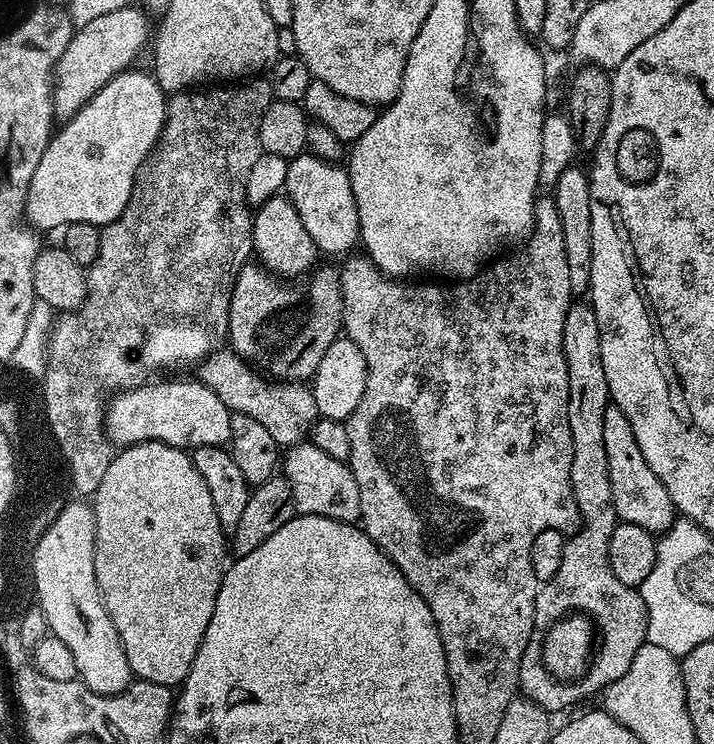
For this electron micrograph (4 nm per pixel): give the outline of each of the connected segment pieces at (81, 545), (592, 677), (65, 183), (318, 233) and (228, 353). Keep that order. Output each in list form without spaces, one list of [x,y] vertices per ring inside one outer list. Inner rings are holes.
[[[68,502],[54,522],[42,534],[32,556],[33,582],[35,599],[42,614],[46,614],[48,631],[53,636],[62,638],[62,643],[72,651],[74,663],[78,666],[78,679],[94,694],[113,696],[133,683],[130,662],[122,650],[118,630],[106,610],[100,597],[100,587],[96,581],[94,558],[96,557],[96,513],[87,503]]]
[[[573,302],[566,310],[562,346],[570,378],[570,486],[578,502],[582,523],[574,534],[565,539],[558,574],[539,585],[530,642],[526,642],[526,654],[522,654],[522,666],[518,666],[519,691],[550,714],[556,714],[595,692],[596,695],[603,693],[605,688],[618,682],[618,678],[630,670],[634,654],[638,654],[648,639],[648,615],[639,591],[626,586],[626,582],[618,582],[618,578],[614,578],[614,570],[610,570],[610,534],[614,534],[618,523],[610,490],[610,474],[606,470],[606,445],[602,443],[602,414],[608,409],[610,397],[606,370],[602,370],[600,327],[591,303]],[[566,614],[587,616],[598,633],[598,647],[591,654],[586,674],[579,679],[555,678],[543,660],[545,633]]]
[[[125,70],[118,73],[76,114],[55,129],[28,187],[24,216],[33,229],[60,230],[78,222],[103,226],[117,220],[122,210],[126,210],[132,197],[132,190],[136,187],[136,177],[139,176],[145,160],[152,155],[152,149],[160,141],[164,116],[168,112],[166,94],[160,89],[155,75],[151,71],[136,71]]]
[[[311,154],[291,157],[283,191],[294,210],[298,210],[302,226],[306,226],[306,231],[310,233],[310,238],[314,238],[321,253],[329,252],[332,256],[343,257],[355,249],[352,247],[360,244],[358,206],[354,202],[354,190],[350,186],[347,167]]]
[[[224,346],[204,357],[199,365],[198,379],[237,416],[254,418],[262,422],[274,442],[281,446],[299,444],[311,433],[313,424],[320,416],[318,406],[314,402],[311,387],[304,382],[270,382],[269,377],[261,374],[248,361],[242,359],[231,347]]]

